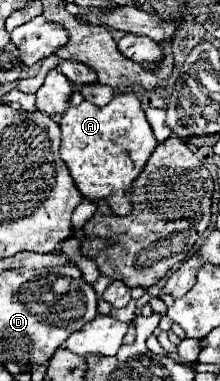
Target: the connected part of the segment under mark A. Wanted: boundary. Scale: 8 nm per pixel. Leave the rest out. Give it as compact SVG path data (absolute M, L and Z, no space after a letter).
M133 92L115 94L107 106L95 106L95 104L83 100L79 106L73 106L63 114L59 126L61 126L61 158L67 164L69 174L73 178L75 186L79 188L79 192L87 200L107 198L109 204L113 206L113 212L129 214L131 206L129 206L129 200L125 198L125 190L139 176L139 172L147 164L147 158L151 156L151 152L157 146L157 140L145 118L145 110L141 108L139 98Z

